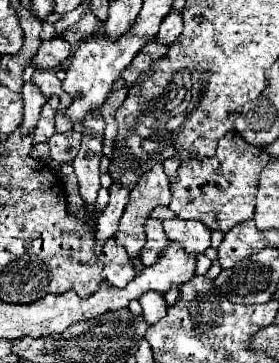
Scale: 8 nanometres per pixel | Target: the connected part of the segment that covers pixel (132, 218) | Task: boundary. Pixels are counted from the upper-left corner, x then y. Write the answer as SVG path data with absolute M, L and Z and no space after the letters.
M158 162L152 166L152 170L142 174L140 180L130 190L130 200L116 232L116 242L128 250L128 256L132 260L138 258L144 246L146 236L142 226L148 220L150 212L156 206L168 206L168 204L170 204L168 176L162 170L162 162Z

